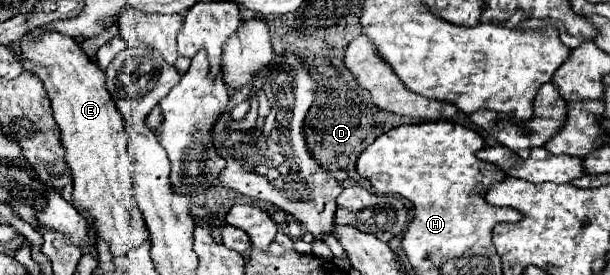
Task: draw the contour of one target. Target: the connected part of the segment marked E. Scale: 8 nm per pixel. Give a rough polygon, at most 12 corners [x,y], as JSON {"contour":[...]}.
{"contour":[[48,33],[16,55],[42,79],[74,205],[112,255],[148,239],[104,71]]}

